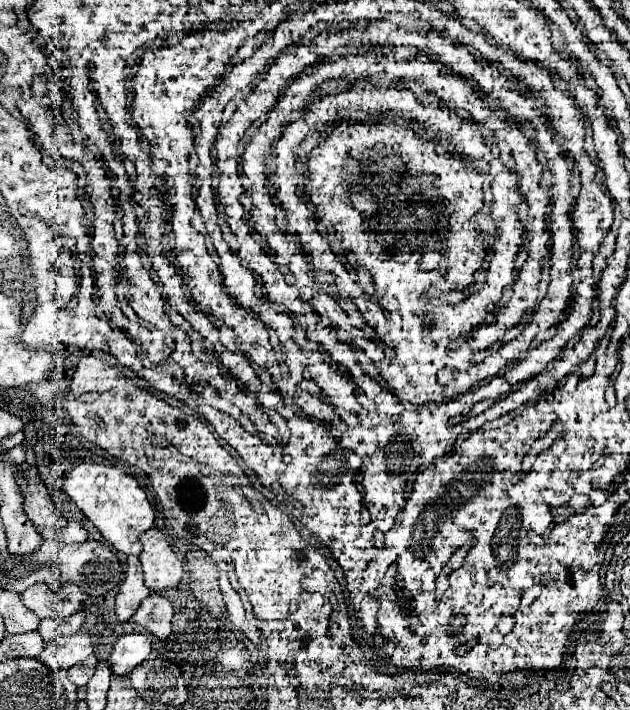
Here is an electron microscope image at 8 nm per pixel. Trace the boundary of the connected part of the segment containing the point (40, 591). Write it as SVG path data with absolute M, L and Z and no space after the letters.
M35 584L29 586L23 594L21 600L25 604L25 608L29 608L33 614L37 614L41 620L51 616L51 606L53 606L53 596L55 592L43 584Z

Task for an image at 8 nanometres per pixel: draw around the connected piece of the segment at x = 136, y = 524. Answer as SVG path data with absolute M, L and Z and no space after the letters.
M81 462L67 474L63 490L117 552L135 556L141 554L139 536L153 526L155 514L143 488L137 484L135 478L109 464Z

